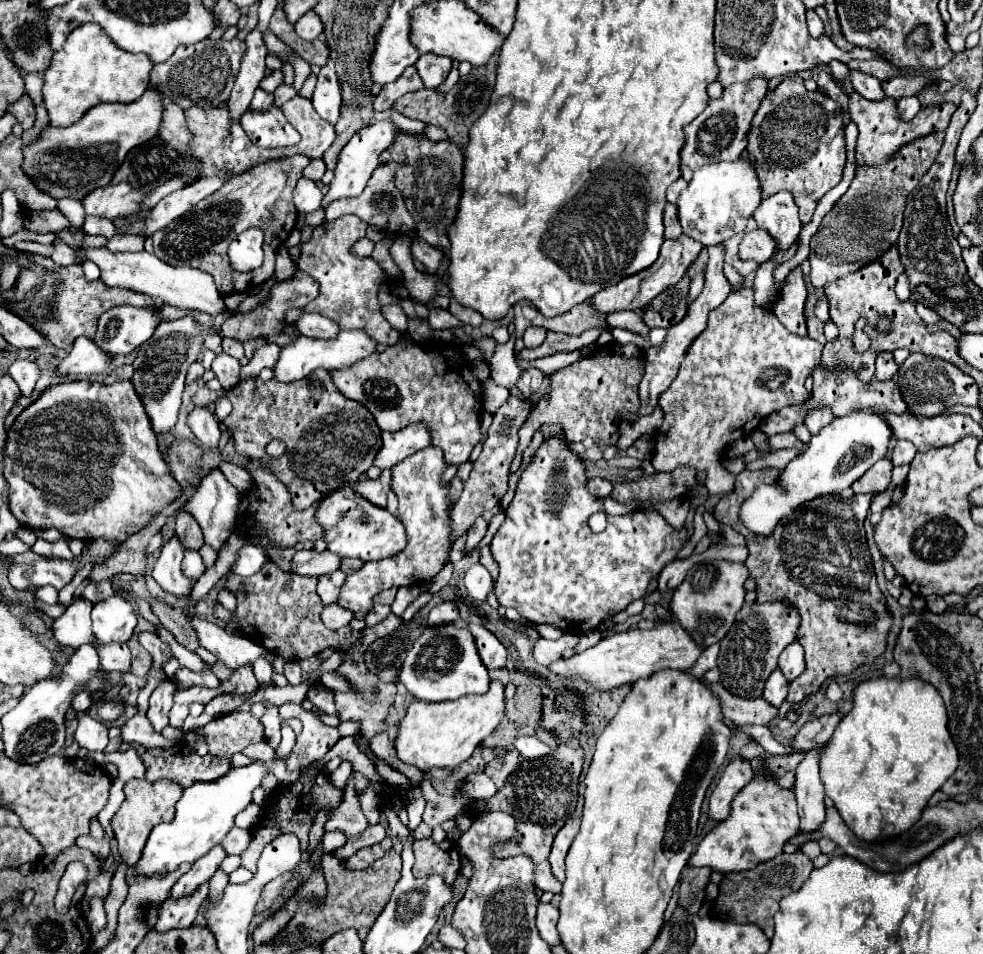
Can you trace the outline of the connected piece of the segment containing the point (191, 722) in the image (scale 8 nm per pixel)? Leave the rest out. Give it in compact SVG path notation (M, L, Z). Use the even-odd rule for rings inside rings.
M224 694L224 696L216 696L214 700L210 700L206 704L206 710L204 714L200 714L198 718L192 718L188 716L186 722L184 722L184 732L188 732L192 726L204 726L208 724L210 720L214 718L220 718L220 716L226 716L230 714L234 708L238 708L242 702L246 702L250 698L250 694L246 696L232 696L232 694Z

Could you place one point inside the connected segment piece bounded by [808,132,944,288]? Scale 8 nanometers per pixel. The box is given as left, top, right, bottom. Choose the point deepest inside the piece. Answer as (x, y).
(876, 197)

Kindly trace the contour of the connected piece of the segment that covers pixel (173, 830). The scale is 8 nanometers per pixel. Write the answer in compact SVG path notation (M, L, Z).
M256 762L246 768L232 768L232 772L214 782L198 782L186 788L176 804L174 822L152 828L144 852L136 862L136 874L150 878L154 874L174 872L180 864L194 862L210 848L220 844L220 840L234 826L234 816L252 802L252 792L256 786L260 786L264 774L268 774L268 768Z

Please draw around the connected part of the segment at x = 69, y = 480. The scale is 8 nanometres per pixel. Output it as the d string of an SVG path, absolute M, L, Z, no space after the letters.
M78 380L78 382L64 382L48 388L36 402L32 402L14 422L12 430L8 432L6 440L6 466L4 466L4 478L10 484L10 510L18 518L22 526L28 526L30 530L40 528L56 528L68 538L78 540L112 540L112 542L124 542L132 534L140 532L144 526L152 522L154 516L158 516L168 504L172 504L180 494L180 484L172 478L166 462L162 460L162 454L158 450L156 434L152 432L152 424L148 424L148 414L144 412L144 404L140 396L136 396L136 390L132 388L130 380L120 380L114 384L100 384L96 380Z

